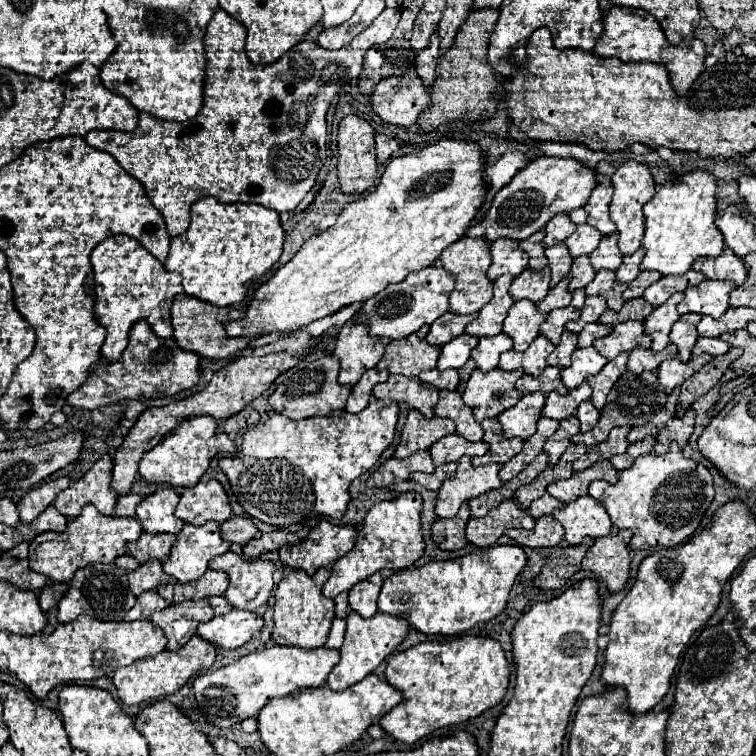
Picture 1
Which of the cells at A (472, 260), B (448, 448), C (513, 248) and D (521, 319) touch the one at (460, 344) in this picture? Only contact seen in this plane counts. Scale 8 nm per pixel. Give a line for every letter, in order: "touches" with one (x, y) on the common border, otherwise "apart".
A: apart
B: apart
C: apart
D: apart

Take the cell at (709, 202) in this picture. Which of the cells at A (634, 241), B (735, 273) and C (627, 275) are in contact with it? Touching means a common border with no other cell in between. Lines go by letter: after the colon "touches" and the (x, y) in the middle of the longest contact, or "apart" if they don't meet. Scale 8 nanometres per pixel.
A: touches (643, 217)
B: touches (707, 257)
C: touches (642, 258)

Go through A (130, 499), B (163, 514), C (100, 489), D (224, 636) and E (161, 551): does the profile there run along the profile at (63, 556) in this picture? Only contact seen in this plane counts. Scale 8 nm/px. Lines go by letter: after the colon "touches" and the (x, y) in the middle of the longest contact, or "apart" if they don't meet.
A: touches (123, 516)
B: touches (140, 523)
C: touches (94, 507)
D: apart
E: touches (132, 541)

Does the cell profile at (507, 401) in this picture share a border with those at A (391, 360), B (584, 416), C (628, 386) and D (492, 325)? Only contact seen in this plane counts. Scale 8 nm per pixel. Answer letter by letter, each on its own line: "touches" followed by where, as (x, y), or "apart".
A: apart
B: apart
C: apart
D: apart

